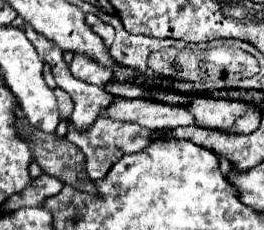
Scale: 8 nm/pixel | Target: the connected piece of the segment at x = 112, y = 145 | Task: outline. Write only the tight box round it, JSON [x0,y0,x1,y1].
[66,117,170,181]

